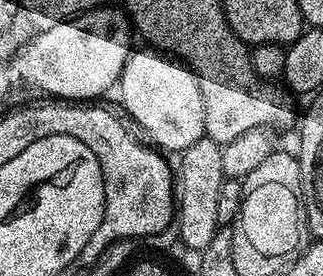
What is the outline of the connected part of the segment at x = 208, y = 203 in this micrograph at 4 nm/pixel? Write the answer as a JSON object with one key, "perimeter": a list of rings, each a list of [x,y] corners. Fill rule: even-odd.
{"perimeter":[[[203,137],[195,140],[186,150],[180,151],[181,158],[175,162],[173,176],[173,201],[175,203],[175,219],[179,224],[181,240],[189,248],[202,252],[213,242],[213,237],[219,233],[217,225],[217,207],[219,201],[219,184],[226,180],[223,172],[222,143]]]}

